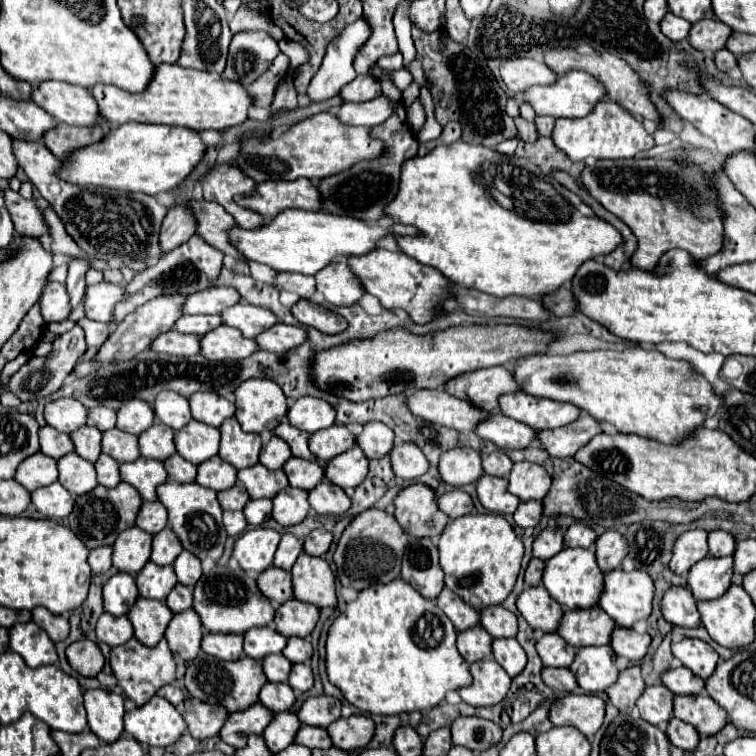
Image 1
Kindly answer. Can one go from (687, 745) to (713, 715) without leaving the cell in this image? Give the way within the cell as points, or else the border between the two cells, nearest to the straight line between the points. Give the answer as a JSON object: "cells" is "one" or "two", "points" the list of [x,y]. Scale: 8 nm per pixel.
{"cells":"two","points":[[673,716],[677,717],[678,719],[681,719],[684,723],[690,724],[692,727],[694,727],[694,729],[699,733],[700,737]]}

